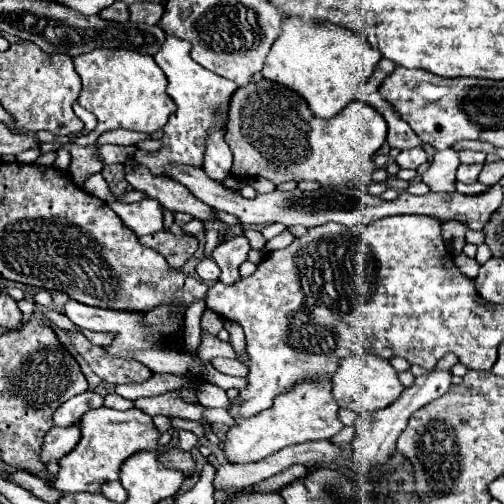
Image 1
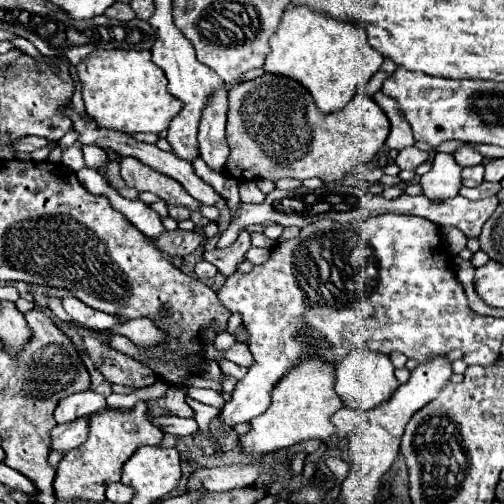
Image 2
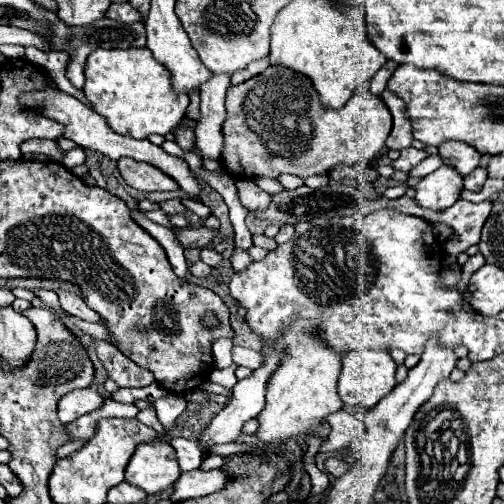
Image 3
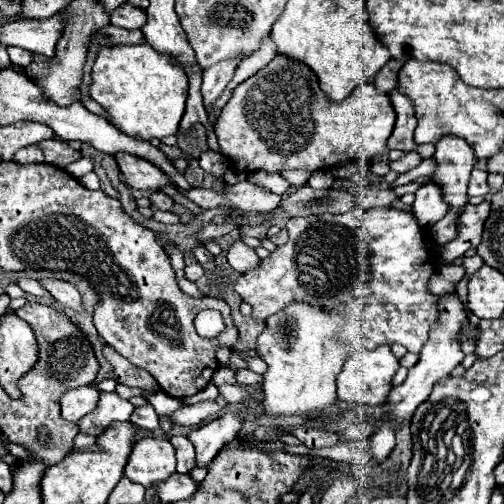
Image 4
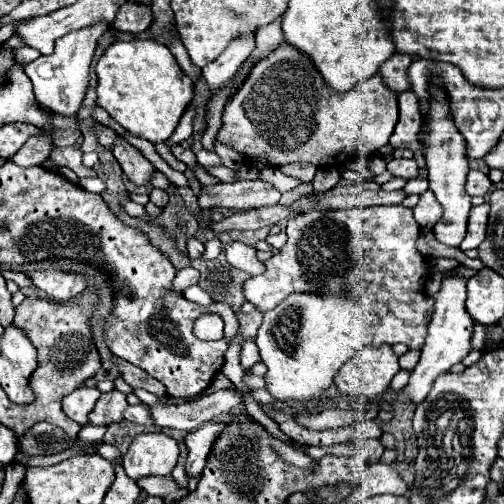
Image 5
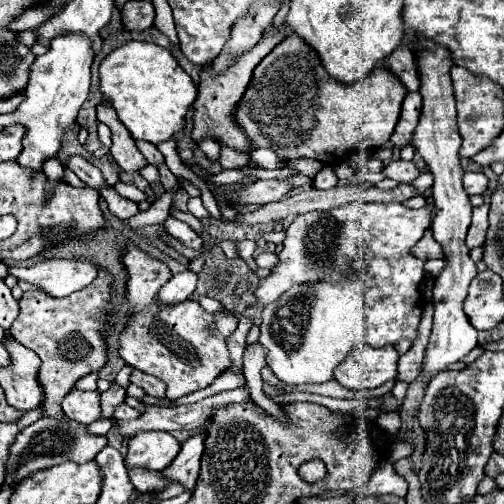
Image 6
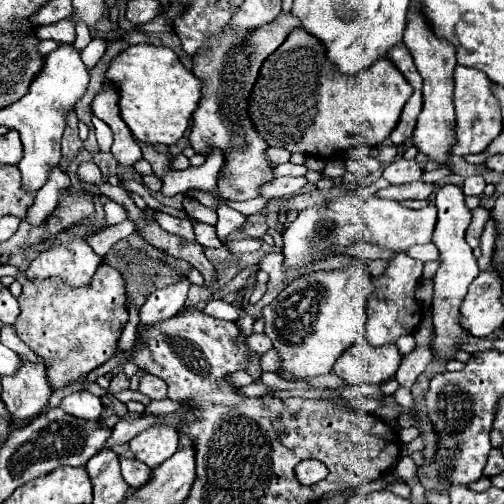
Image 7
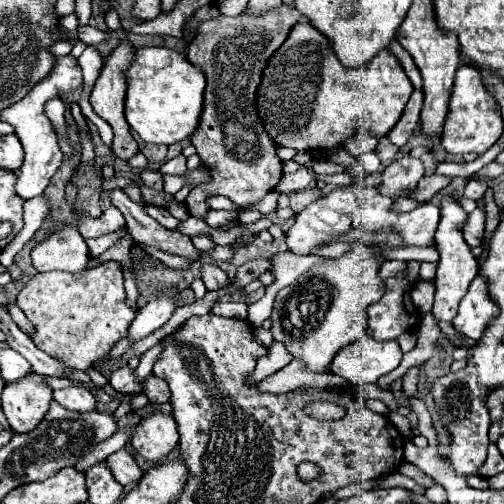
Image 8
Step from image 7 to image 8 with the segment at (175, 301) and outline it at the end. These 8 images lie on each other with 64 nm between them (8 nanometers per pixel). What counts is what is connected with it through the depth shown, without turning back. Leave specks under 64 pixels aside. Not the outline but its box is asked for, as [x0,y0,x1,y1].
[128,296,176,344]

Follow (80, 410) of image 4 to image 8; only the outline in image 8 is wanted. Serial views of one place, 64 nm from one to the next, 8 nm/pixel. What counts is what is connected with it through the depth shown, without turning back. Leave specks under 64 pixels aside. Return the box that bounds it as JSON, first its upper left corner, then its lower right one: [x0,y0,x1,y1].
[54,386,96,412]

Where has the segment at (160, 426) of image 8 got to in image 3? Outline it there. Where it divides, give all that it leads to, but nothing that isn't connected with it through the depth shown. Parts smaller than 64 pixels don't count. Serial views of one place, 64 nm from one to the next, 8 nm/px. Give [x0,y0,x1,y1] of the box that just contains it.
[126,440,180,494]

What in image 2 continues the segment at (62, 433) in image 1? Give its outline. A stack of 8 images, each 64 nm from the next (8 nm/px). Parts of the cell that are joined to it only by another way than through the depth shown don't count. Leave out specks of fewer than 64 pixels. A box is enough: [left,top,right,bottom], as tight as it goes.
[52,414,90,452]

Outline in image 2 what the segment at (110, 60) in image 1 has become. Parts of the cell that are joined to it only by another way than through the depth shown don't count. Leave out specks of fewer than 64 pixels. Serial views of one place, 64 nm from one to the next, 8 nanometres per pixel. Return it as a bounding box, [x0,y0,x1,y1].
[61,50,182,173]

